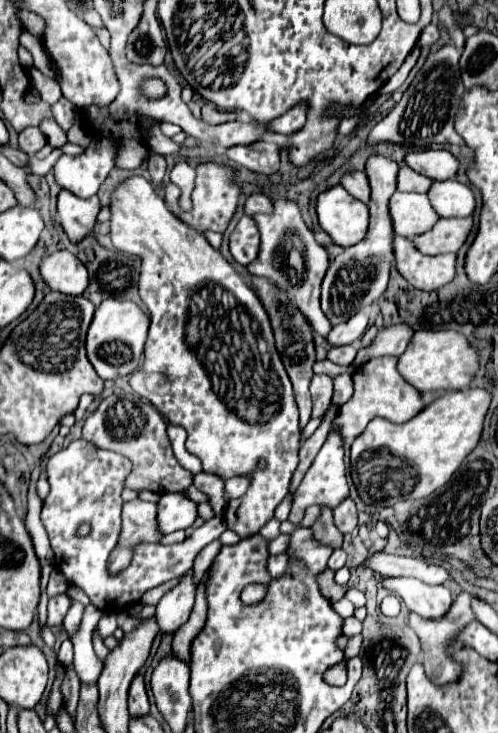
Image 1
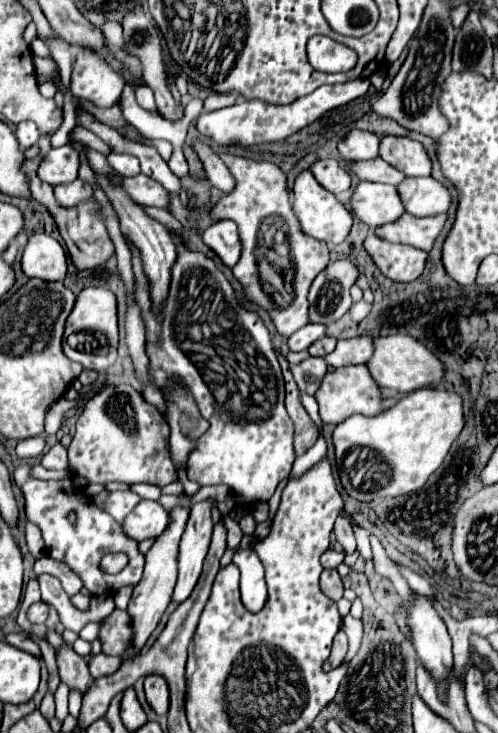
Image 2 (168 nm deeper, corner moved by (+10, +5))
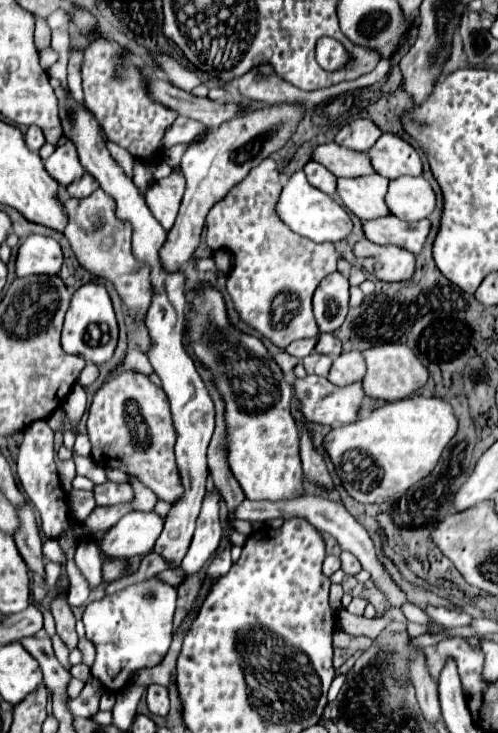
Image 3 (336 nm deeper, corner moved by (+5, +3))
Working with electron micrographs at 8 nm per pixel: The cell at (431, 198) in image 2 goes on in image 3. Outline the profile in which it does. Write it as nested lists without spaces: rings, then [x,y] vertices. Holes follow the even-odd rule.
[[[399,177],[389,181],[385,201],[389,201],[393,215],[409,223],[429,217],[437,205],[435,191],[423,177]]]

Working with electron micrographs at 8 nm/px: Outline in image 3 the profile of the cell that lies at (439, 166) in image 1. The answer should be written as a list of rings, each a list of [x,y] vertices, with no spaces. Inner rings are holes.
[[[383,133],[369,151],[369,157],[375,171],[387,179],[397,179],[401,175],[417,177],[423,173],[423,163],[415,147],[393,133]]]

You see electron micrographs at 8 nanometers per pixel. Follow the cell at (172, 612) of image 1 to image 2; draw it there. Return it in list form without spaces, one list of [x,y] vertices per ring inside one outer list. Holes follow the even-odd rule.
[[[200,501],[192,507],[186,531],[180,541],[180,557],[178,557],[178,583],[174,587],[174,601],[182,603],[190,597],[200,573],[202,561],[208,553],[212,539],[214,523],[212,522],[212,503]]]

